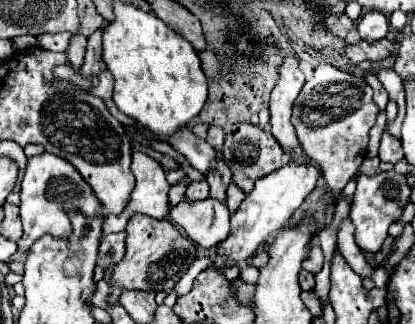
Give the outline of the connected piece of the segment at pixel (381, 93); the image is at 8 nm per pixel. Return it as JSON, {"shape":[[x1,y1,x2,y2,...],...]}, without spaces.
{"shape":[[368,74,368,76,366,76,366,82,368,82,368,84,372,86,372,90,374,90,374,102,376,102,378,110,386,110,386,104,390,102,386,88,380,84,380,80,378,80,374,74]]}

